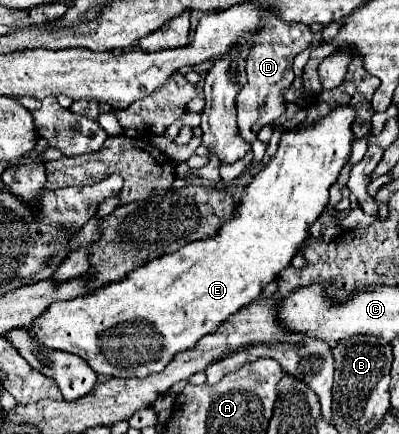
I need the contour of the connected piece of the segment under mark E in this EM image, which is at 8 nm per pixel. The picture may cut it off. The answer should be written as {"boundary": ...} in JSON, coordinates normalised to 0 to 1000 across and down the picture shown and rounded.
{"boundary":[[[855,242],[779,288],[749,288],[714,302],[699,320],[694,353],[614,431],[589,495],[559,514],[544,541],[494,551],[439,583],[393,592],[388,601],[328,624],[308,647],[258,657],[178,694],[128,698],[108,726],[78,744],[78,776],[93,781],[103,800],[198,818],[248,864],[318,873],[398,859],[434,818],[479,804],[509,772],[539,767],[539,758],[584,721],[639,694],[654,680],[659,657],[679,652],[699,624],[729,606],[734,588],[774,541],[769,528],[810,491],[825,463],[825,431],[845,417],[860,380],[875,371],[880,329],[890,320],[880,302],[885,279],[890,251]]]}

